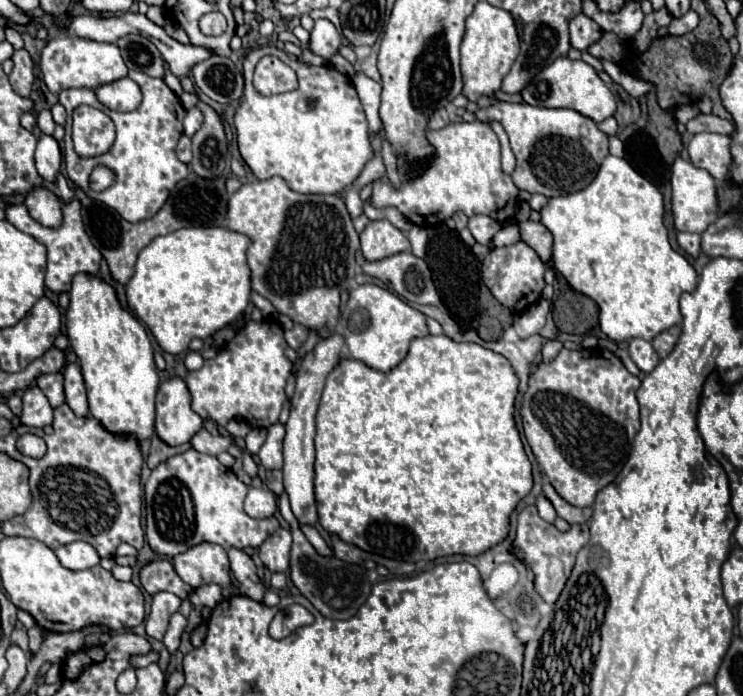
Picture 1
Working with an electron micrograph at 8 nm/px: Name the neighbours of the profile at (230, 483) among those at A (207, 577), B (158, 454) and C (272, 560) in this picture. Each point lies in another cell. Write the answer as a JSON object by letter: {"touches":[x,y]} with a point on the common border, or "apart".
{"A":{"touches":[199,544]},"B":{"touches":[171,456]},"C":{"touches":[268,535]}}

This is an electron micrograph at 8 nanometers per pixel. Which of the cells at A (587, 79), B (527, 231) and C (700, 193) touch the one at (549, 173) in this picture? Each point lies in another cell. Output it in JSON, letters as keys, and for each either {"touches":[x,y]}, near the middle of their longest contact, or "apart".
{"A":{"touches":[563,107]},"B":"apart","C":"apart"}

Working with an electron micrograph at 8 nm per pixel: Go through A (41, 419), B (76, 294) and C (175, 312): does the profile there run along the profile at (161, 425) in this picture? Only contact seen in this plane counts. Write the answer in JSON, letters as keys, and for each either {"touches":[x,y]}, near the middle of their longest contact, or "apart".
{"A":"apart","B":{"touches":[154,404]},"C":"apart"}

